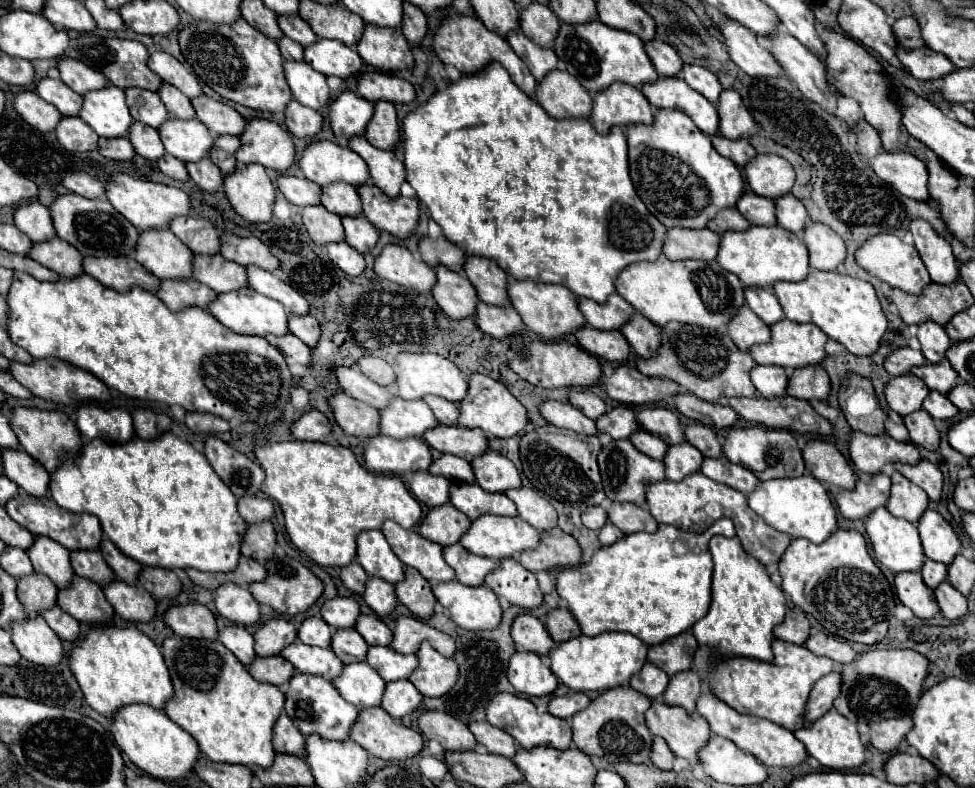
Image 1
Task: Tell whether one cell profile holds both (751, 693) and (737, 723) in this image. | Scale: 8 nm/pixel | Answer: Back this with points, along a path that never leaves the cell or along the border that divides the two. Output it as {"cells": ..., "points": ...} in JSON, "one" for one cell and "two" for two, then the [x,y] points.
{"cells":"two","points":[[714,695],[719,700],[725,702],[725,704],[731,706],[731,708],[737,710],[739,714],[764,718],[794,732]]}

